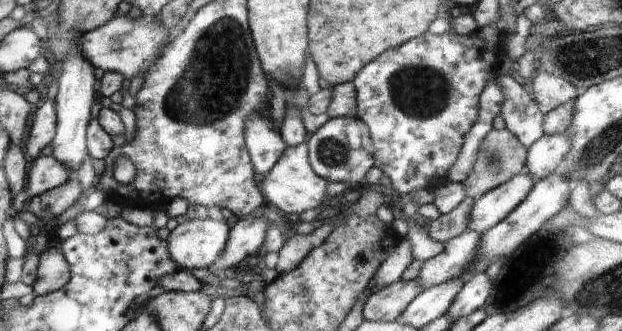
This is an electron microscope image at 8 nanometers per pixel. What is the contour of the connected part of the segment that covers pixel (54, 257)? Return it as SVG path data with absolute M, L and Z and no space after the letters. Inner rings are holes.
M45 249L40 256L35 284L32 284L36 295L46 295L62 289L70 281L72 272L61 249Z

